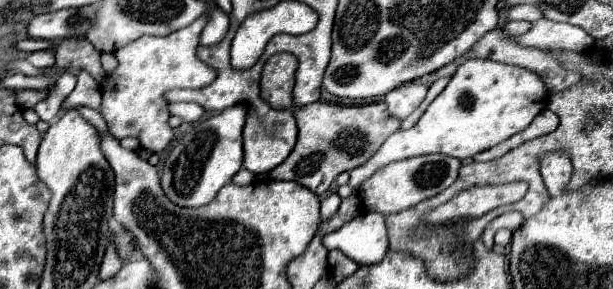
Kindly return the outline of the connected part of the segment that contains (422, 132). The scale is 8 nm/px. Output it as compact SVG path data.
M467 60L459 66L447 88L429 104L415 128L397 130L373 158L349 172L349 186L355 190L379 166L411 156L441 152L459 160L471 158L473 154L483 152L527 128L531 120L547 106L545 96L545 84L529 70L493 60Z

